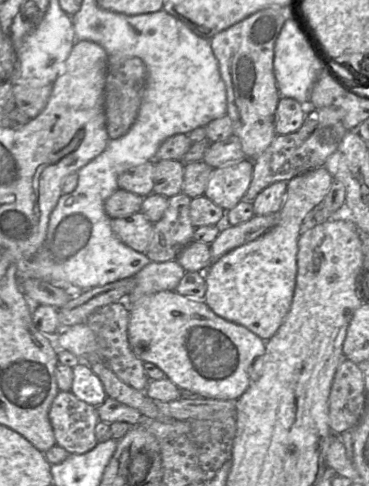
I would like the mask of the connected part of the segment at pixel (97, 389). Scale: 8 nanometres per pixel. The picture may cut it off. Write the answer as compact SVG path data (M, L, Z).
M85 362L73 367L73 382L70 390L78 399L95 407L100 406L107 394L99 377Z

